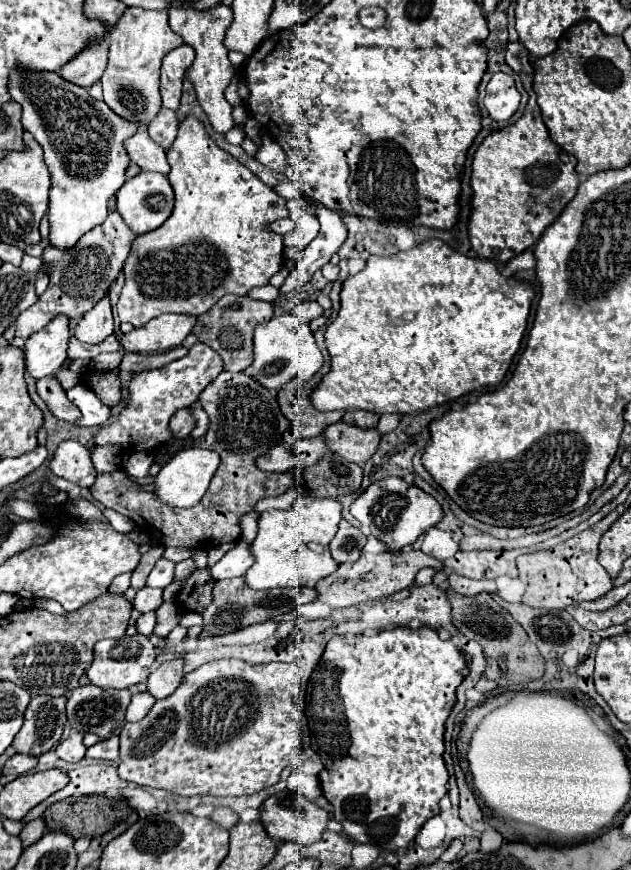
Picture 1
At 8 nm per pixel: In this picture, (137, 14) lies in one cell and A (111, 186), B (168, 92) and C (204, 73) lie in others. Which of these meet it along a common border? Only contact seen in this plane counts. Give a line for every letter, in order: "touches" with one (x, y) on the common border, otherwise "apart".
A: touches (119, 114)
B: touches (160, 72)
C: touches (175, 32)

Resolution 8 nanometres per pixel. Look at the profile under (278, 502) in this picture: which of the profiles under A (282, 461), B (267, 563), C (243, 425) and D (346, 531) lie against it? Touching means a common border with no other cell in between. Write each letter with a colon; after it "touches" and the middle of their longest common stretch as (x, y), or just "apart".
A: apart
B: touches (284, 509)
C: touches (274, 495)
D: apart

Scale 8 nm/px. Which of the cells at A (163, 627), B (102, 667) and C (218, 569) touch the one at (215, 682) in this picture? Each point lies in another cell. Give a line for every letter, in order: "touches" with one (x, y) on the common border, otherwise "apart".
A: apart
B: apart
C: apart

